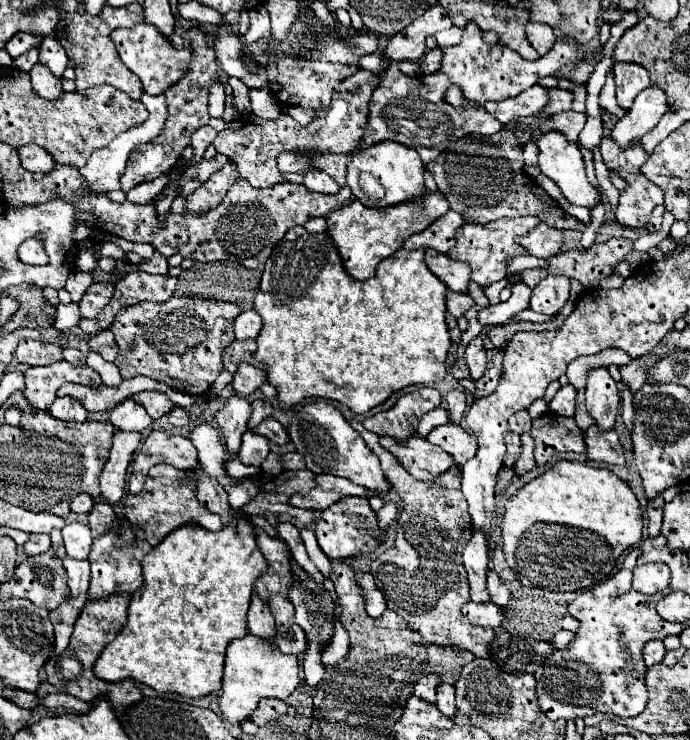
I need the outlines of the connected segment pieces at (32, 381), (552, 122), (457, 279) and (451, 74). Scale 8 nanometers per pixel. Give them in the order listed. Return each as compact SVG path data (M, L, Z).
M60 361L46 367L28 367L24 371L24 377L26 377L24 397L36 409L48 409L50 403L56 399L56 391L66 381L88 385L88 387L102 385L102 379L94 369L74 367L68 361Z
M576 111L556 113L556 115L544 119L544 121L532 131L532 141L536 141L538 137L542 137L544 133L558 131L558 133L566 135L568 141L576 143L576 141L578 141L578 133L582 131L584 123L586 123L586 115L584 115L584 113L576 113Z
M424 249L428 269L450 289L456 293L466 293L466 285L470 281L470 265L452 261L444 253L434 253L432 249Z
M470 23L464 29L464 37L458 45L442 49L442 65L440 71L450 79L450 83L458 85L466 99L486 103L486 101L502 101L508 97L516 97L528 87L536 85L540 77L546 77L554 71L560 71L564 65L576 63L584 57L584 51L576 43L556 41L553 48L540 61L526 61L512 49L504 45L490 45L484 41L482 31Z

